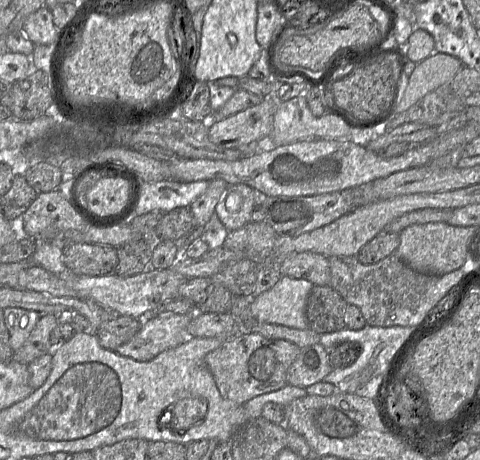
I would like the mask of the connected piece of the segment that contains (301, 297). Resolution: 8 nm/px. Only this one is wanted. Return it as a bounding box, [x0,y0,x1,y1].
[251,275,313,329]

